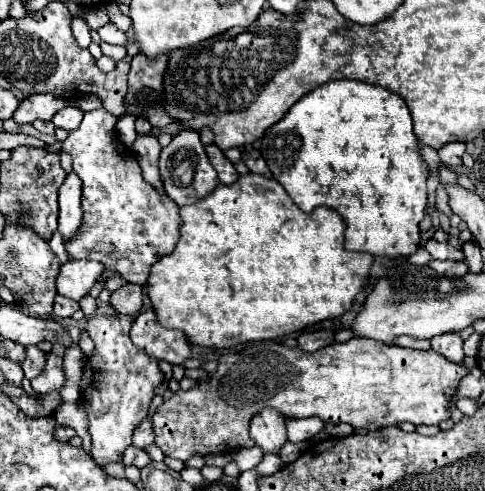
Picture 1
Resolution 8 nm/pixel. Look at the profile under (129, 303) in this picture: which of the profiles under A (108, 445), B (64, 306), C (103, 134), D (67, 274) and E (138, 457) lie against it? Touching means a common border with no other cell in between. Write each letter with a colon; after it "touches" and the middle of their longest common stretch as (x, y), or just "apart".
A: touches (123, 313)
B: apart
C: touches (136, 284)
D: apart
E: apart

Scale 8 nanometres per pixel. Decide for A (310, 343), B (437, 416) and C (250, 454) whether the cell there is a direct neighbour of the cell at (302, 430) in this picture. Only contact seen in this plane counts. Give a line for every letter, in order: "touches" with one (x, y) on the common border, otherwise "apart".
A: apart
B: touches (309, 417)
C: apart

